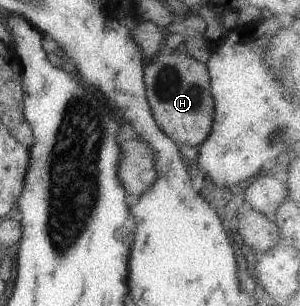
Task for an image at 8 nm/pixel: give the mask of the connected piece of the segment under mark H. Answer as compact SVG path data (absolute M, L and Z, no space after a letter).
M175 49L168 54L158 53L143 66L143 85L154 120L171 141L197 147L206 138L213 119L206 64Z

